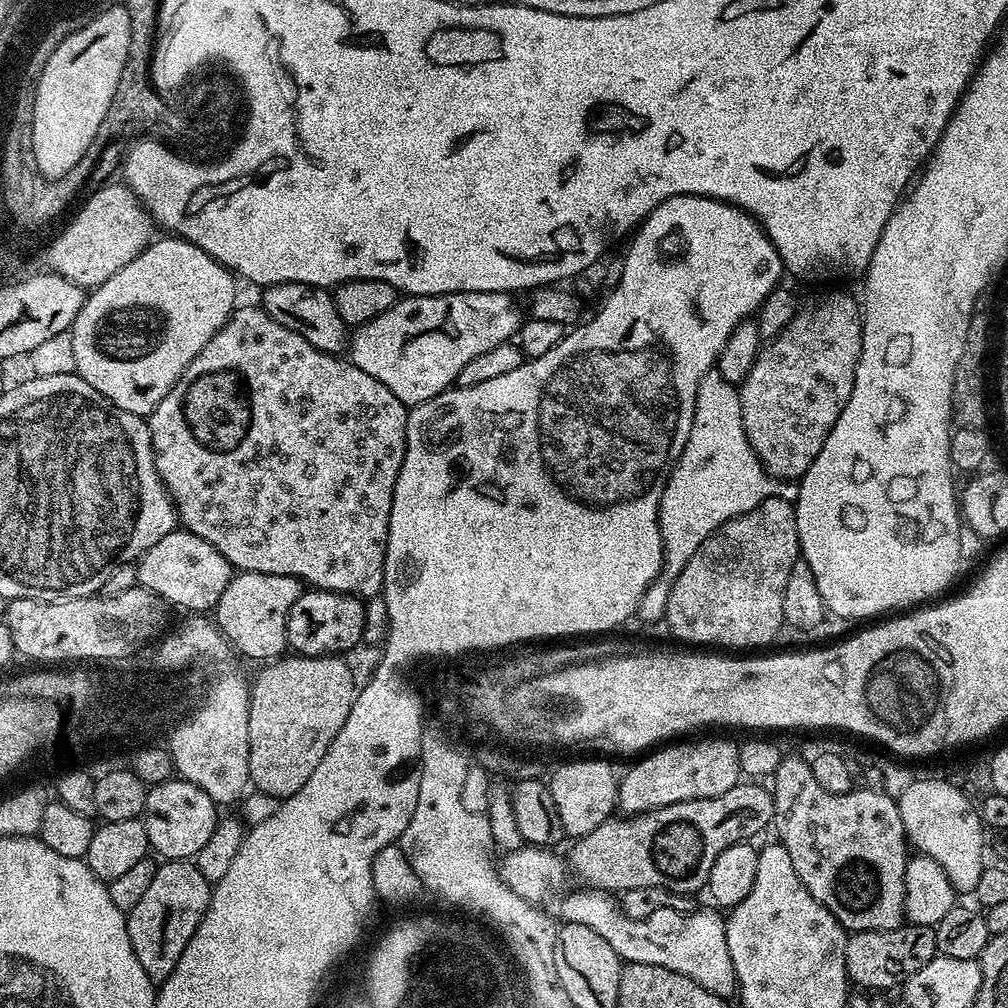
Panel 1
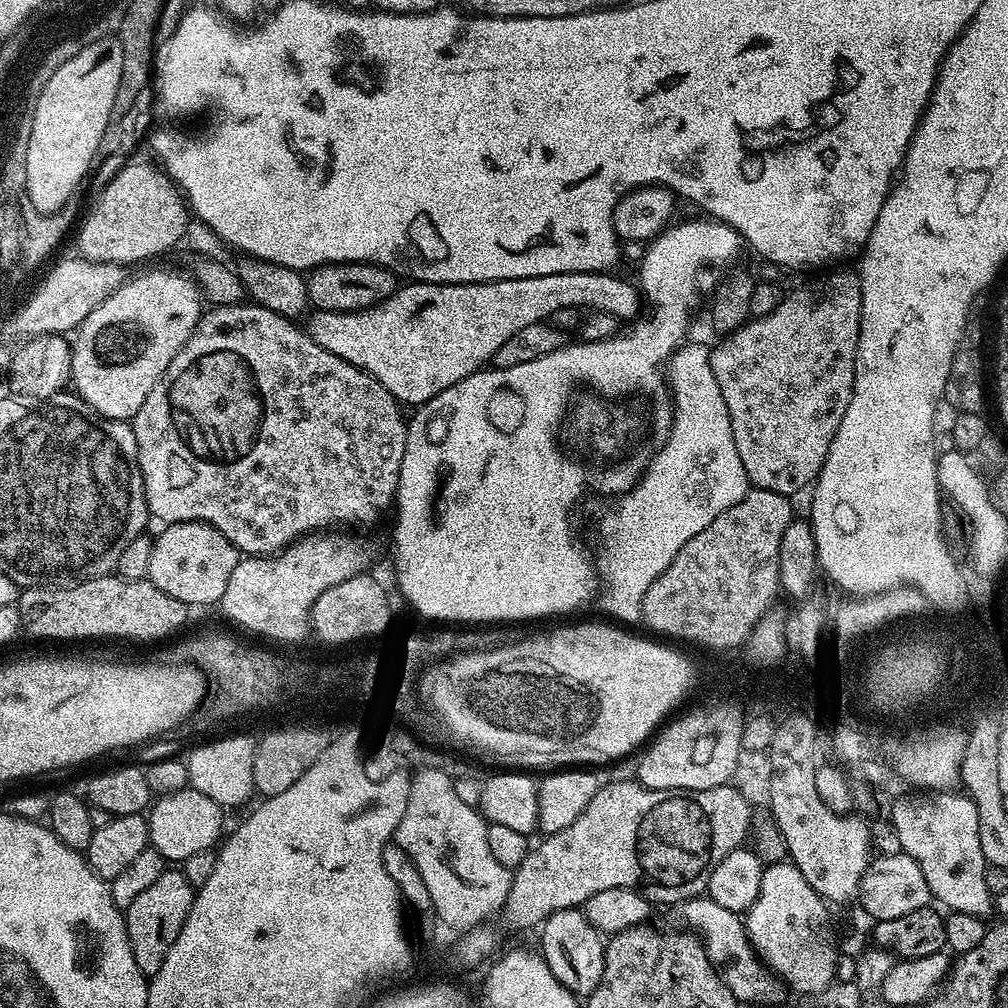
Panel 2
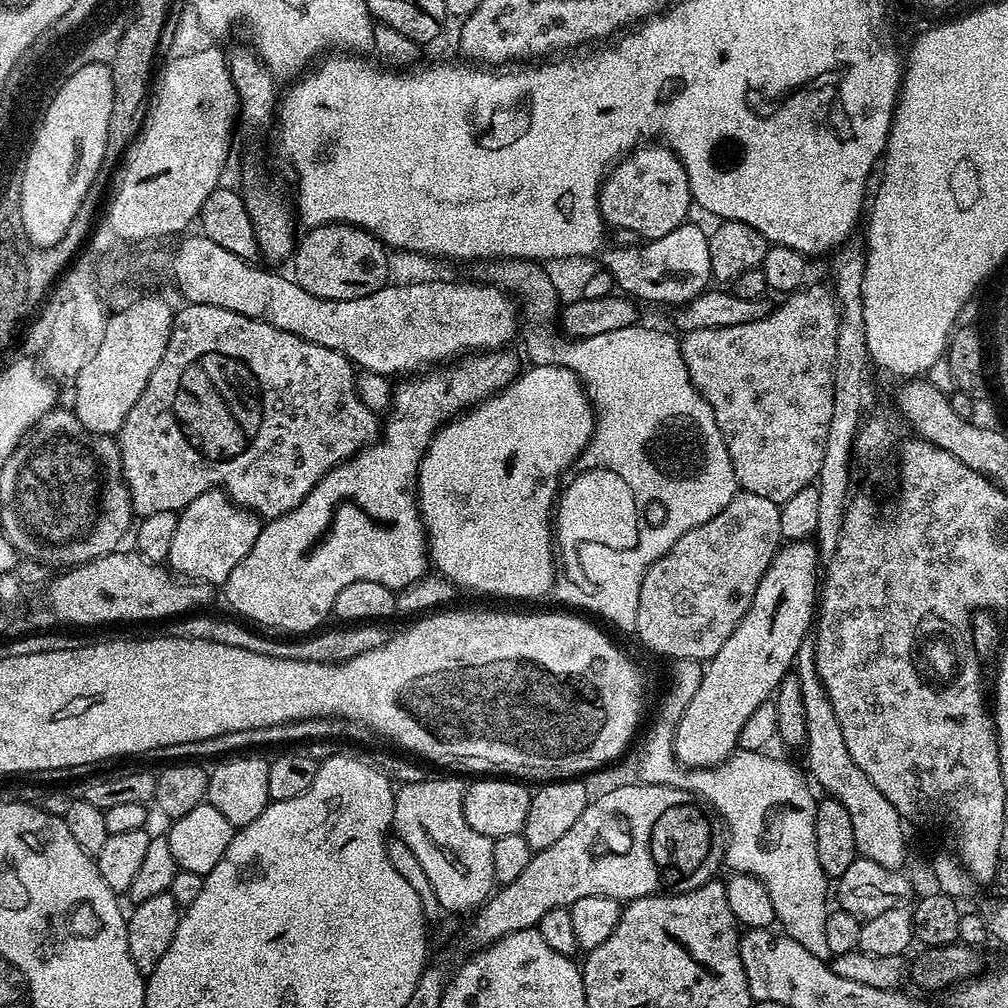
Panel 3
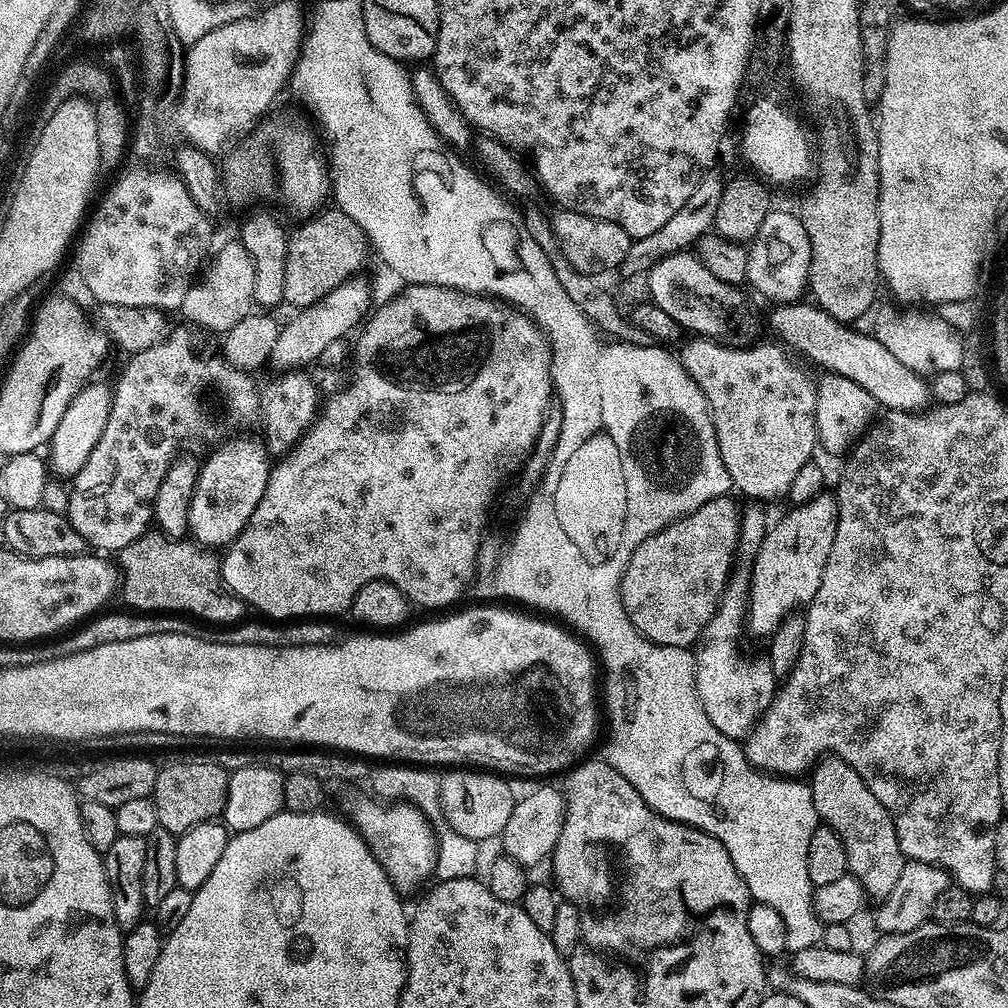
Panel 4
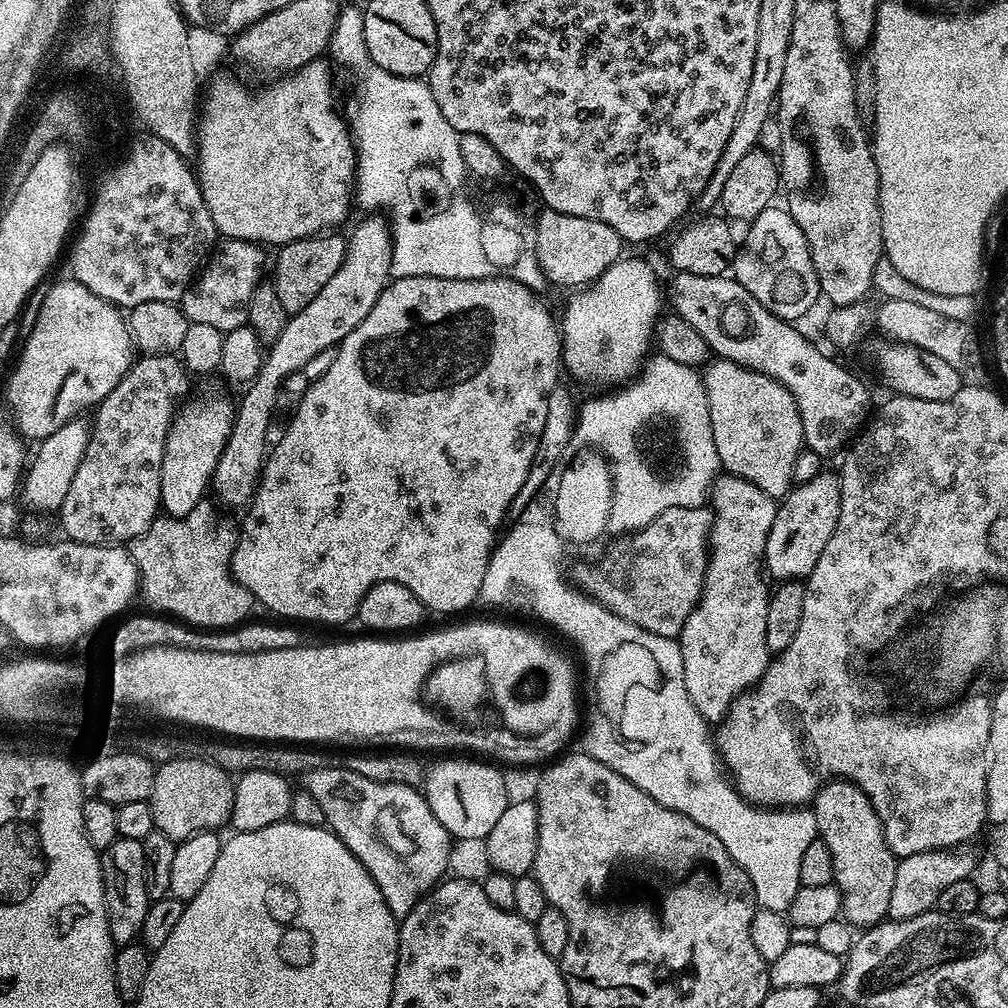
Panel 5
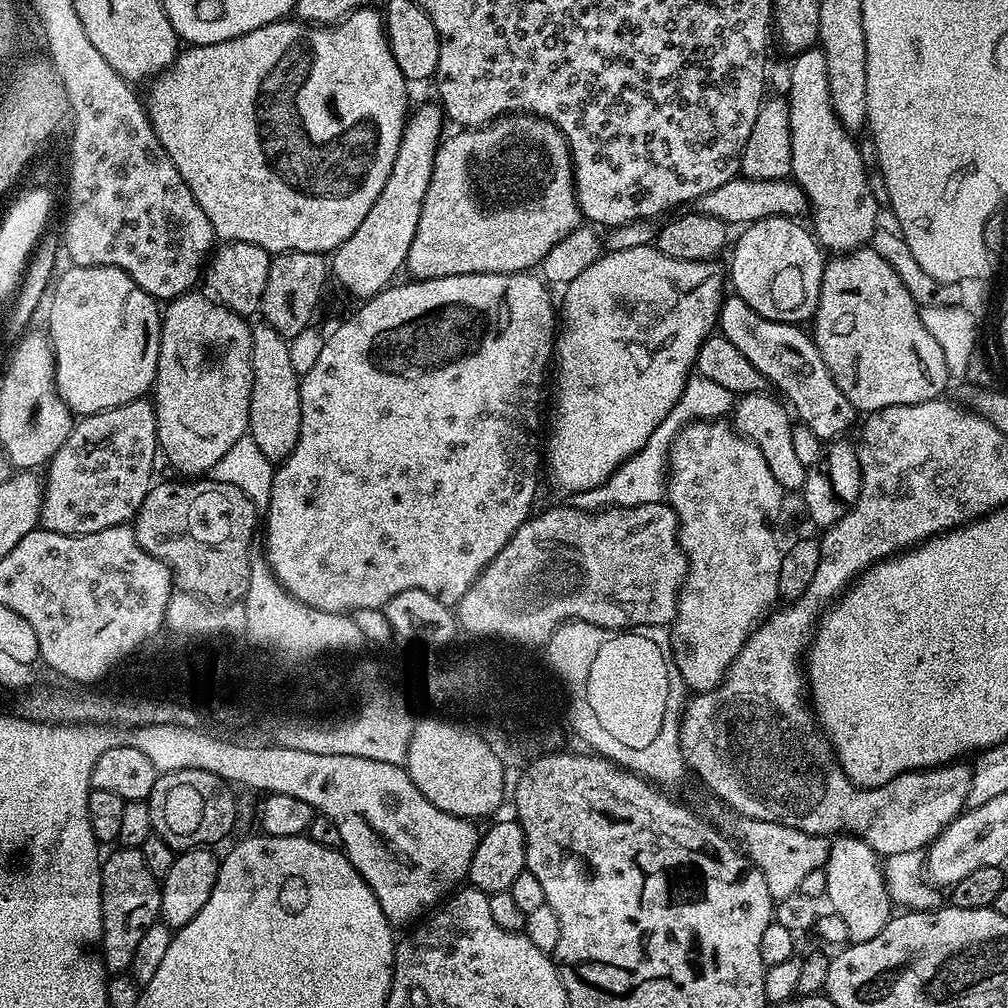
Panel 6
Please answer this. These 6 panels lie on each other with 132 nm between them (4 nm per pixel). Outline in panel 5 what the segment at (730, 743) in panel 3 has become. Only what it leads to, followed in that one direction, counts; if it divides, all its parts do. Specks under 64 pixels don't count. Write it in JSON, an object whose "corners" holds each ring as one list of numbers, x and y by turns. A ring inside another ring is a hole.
{"corners":[[821,470,810,482,796,484,787,496,779,501,774,526,770,526,770,538,766,538,764,566,769,577,777,576,777,581,800,580,807,578,814,570,826,542,834,534,840,517,840,478,835,471]]}

